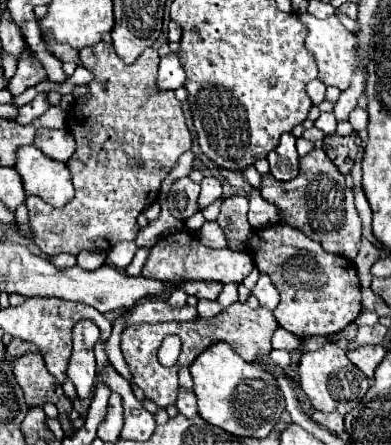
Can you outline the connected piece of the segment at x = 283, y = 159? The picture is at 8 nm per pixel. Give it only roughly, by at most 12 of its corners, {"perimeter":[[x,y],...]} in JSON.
{"perimeter":[[282,134],[268,154],[270,172],[288,182],[298,176],[296,138]]}

